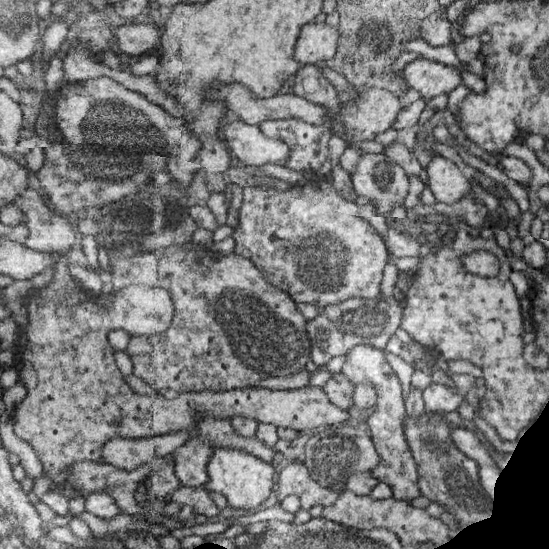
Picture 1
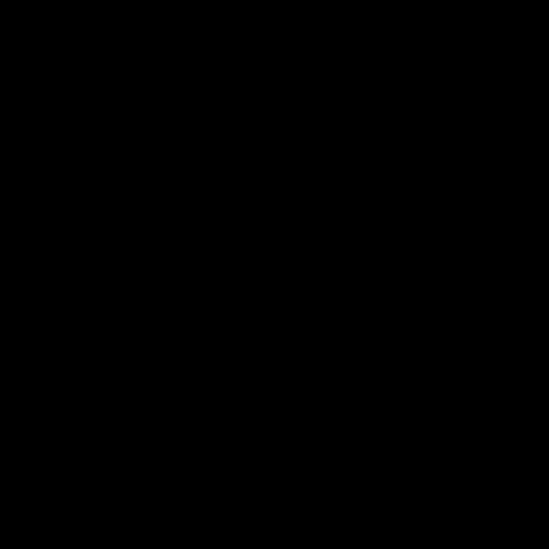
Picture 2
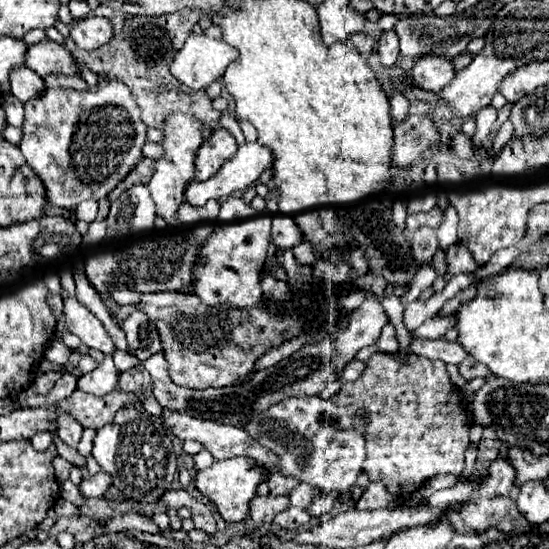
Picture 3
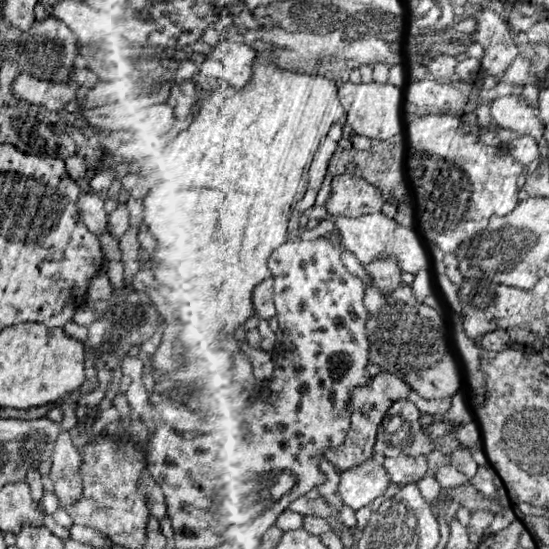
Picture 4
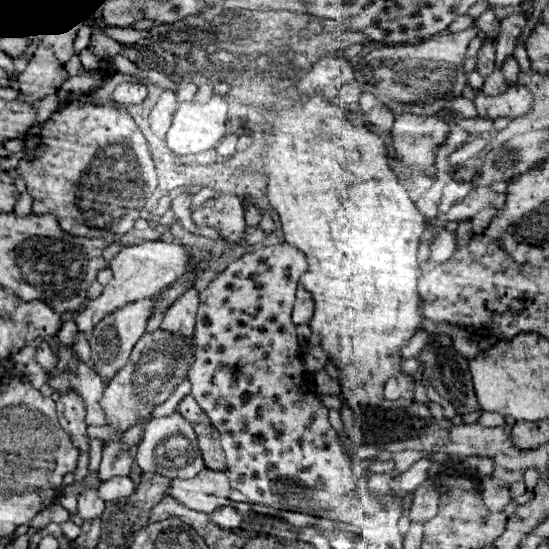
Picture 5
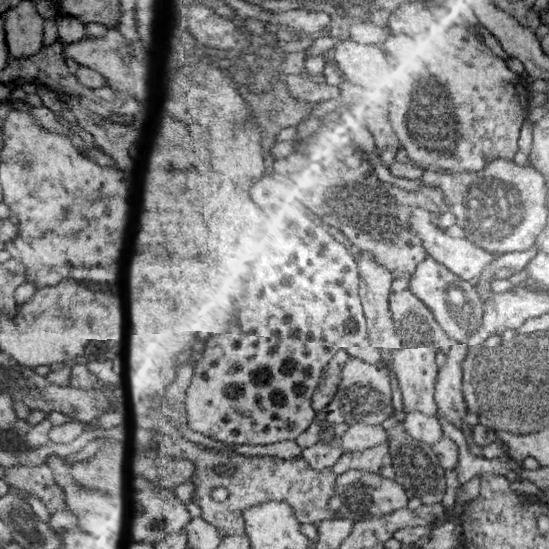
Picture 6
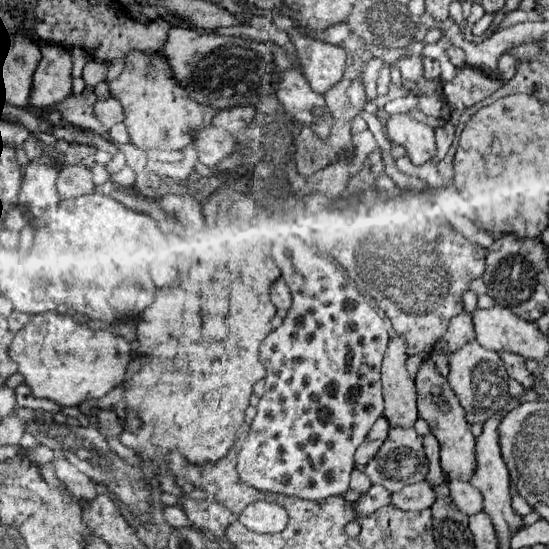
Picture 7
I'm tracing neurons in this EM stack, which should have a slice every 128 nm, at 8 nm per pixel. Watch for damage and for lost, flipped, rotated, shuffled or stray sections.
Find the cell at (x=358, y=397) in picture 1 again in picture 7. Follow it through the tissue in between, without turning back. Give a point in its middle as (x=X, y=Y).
(x=469, y=500)

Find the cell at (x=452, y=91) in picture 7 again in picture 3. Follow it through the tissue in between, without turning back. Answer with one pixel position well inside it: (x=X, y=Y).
(x=92, y=33)

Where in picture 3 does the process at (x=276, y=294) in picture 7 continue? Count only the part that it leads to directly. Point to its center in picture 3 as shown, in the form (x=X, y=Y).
(x=285, y=233)

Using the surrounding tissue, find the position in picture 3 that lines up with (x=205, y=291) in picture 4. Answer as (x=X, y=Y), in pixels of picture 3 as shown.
(x=341, y=226)

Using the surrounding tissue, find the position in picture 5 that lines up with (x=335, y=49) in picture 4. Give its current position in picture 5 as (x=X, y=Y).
(x=231, y=59)

